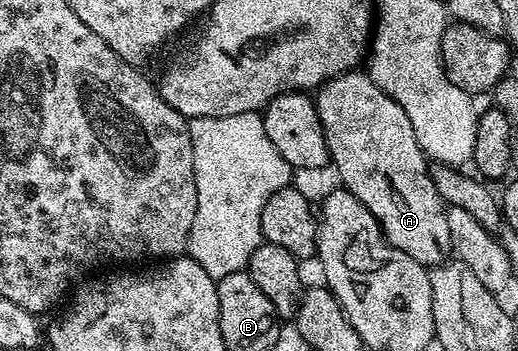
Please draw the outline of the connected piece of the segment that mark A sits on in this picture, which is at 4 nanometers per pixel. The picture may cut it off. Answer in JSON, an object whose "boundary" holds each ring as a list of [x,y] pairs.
{"boundary":[[[360,69],[330,78],[316,91],[315,101],[320,123],[323,124],[324,139],[327,140],[329,160],[332,169],[337,169],[341,177],[340,185],[349,190],[351,196],[355,196],[355,200],[359,200],[359,204],[371,212],[371,216],[377,218],[385,241],[407,252],[407,256],[421,266],[440,266],[450,257],[453,249],[451,228],[447,228],[447,207],[433,183],[430,163],[418,146],[418,138],[407,112],[395,100],[391,100],[368,73]]]}

